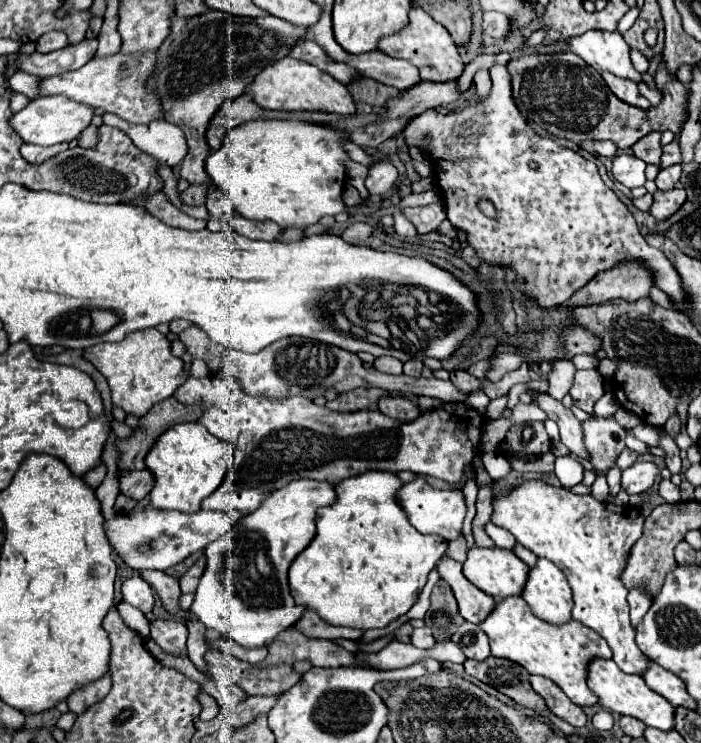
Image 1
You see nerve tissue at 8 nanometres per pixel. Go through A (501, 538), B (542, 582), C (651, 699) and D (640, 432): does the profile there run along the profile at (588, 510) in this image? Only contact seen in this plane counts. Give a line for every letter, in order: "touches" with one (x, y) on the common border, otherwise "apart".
A: touches (505, 529)
B: touches (565, 577)
C: touches (623, 670)
D: apart

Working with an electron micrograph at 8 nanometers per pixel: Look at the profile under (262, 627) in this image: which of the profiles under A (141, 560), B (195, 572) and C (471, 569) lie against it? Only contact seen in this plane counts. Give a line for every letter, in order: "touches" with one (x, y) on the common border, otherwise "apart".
A: touches (226, 533)
B: touches (202, 573)
C: apart

